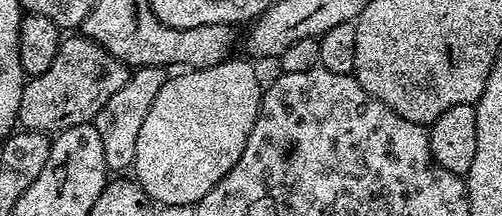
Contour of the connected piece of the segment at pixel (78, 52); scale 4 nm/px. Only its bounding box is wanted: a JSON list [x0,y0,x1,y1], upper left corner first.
[17,34,130,134]

